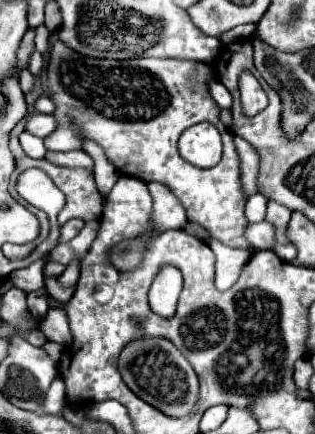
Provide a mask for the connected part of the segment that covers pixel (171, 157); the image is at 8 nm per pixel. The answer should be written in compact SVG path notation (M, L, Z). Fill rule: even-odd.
M57 40L51 48L49 64L47 64L47 74L49 74L49 90L51 98L57 104L57 120L59 128L53 132L53 136L45 138L47 150L53 152L69 152L69 150L79 150L81 148L81 136L91 138L99 146L103 146L107 158L113 162L113 166L121 174L137 176L143 182L157 180L161 184L167 184L169 190L185 204L187 218L191 222L201 224L203 228L209 228L213 232L213 238L219 242L231 246L231 248L245 248L245 250L255 250L251 242L245 238L245 228L247 228L247 218L245 218L245 202L247 194L241 184L241 172L239 172L239 154L233 144L233 134L223 126L219 120L221 108L209 94L209 72L211 64L205 62L195 62L195 60L175 60L175 58L137 58L137 60L93 60L85 56L77 56L71 48L65 48L61 40ZM197 122L211 122L219 130L223 138L223 158L217 166L213 168L197 168L191 166L187 160L181 158L177 150L177 140L181 132Z

